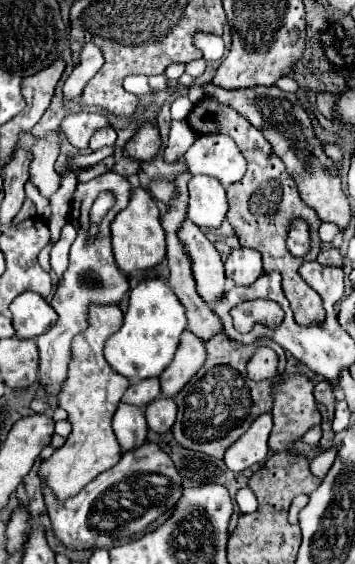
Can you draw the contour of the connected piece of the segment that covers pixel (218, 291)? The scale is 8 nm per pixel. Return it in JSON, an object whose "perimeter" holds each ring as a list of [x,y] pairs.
{"perimeter":[[[191,220],[183,224],[183,228],[179,230],[179,238],[193,260],[193,276],[199,296],[207,302],[217,302],[219,296],[227,292],[227,278],[219,252],[207,240],[201,228],[195,226]]]}

